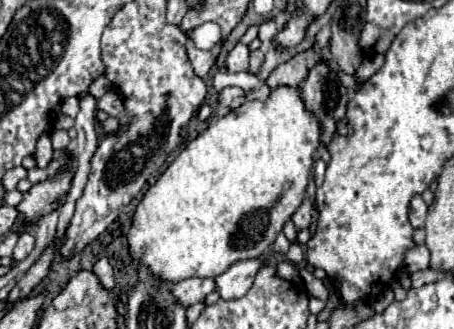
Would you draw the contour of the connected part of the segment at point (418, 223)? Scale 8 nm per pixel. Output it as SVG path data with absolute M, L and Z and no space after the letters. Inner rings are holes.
M414 195L412 201L410 201L410 207L408 207L408 219L410 219L410 225L412 225L414 229L424 227L426 211L428 211L428 207L426 207L426 203L422 201L422 197L420 197L420 195Z

